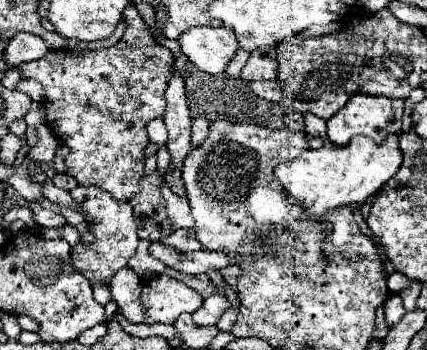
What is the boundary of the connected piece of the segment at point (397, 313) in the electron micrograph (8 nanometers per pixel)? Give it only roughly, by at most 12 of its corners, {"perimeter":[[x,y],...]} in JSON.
{"perimeter":[[392,293],[384,303],[386,325],[392,329],[402,317],[402,301]]}

